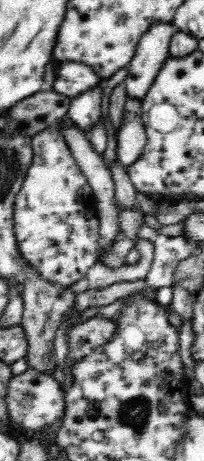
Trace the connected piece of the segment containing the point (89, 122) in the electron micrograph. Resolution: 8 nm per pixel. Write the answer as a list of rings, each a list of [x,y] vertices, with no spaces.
[[[101,84],[79,97],[71,98],[68,109],[72,125],[76,125],[83,133],[89,136],[89,131],[101,123]]]

